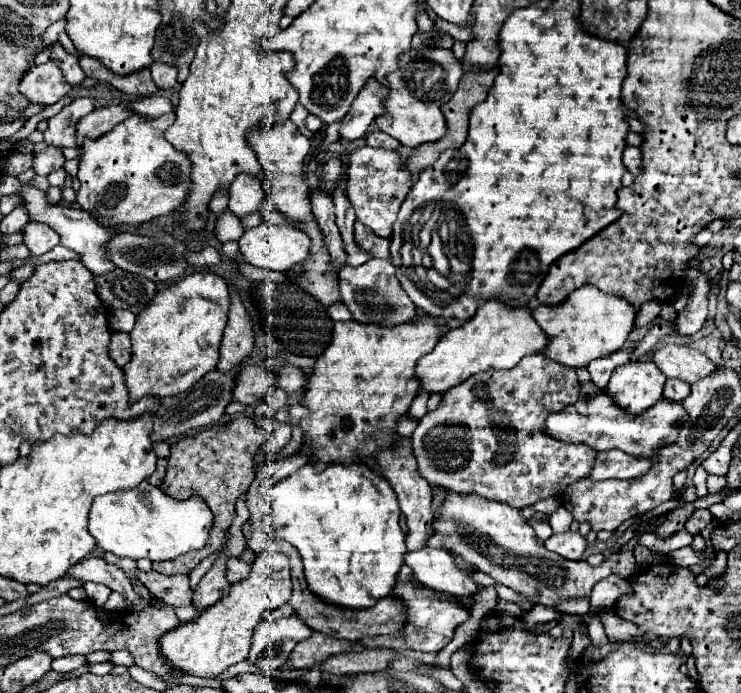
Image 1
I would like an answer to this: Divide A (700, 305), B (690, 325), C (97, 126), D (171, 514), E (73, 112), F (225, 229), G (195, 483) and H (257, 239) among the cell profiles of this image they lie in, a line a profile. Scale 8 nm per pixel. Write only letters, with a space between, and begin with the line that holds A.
A B
C
D
E
F
G
H

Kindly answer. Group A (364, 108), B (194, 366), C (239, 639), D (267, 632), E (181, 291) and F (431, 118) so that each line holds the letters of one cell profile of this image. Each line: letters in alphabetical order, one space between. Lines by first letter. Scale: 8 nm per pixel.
A
B E
C
D
F

